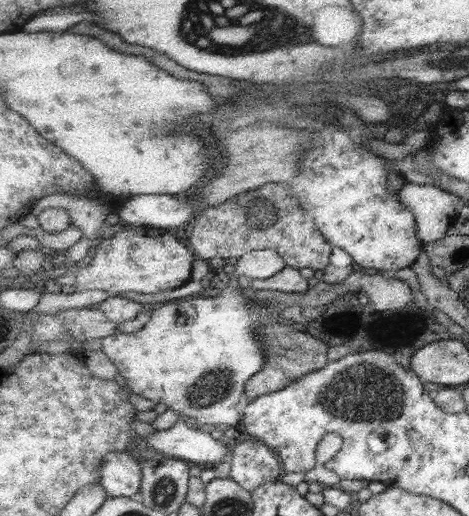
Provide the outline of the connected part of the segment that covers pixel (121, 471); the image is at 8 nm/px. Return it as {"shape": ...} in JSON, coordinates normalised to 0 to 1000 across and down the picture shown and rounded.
{"shape":[[[237,878],[213,899],[215,938],[230,957],[294,965],[303,938],[301,893],[267,878]]]}

